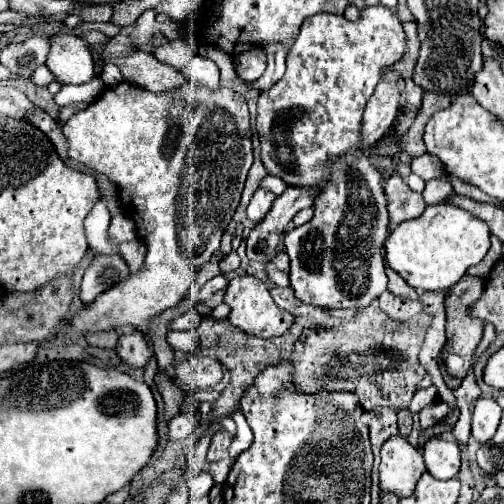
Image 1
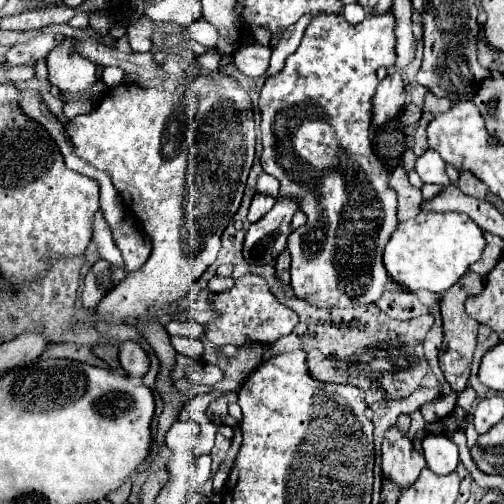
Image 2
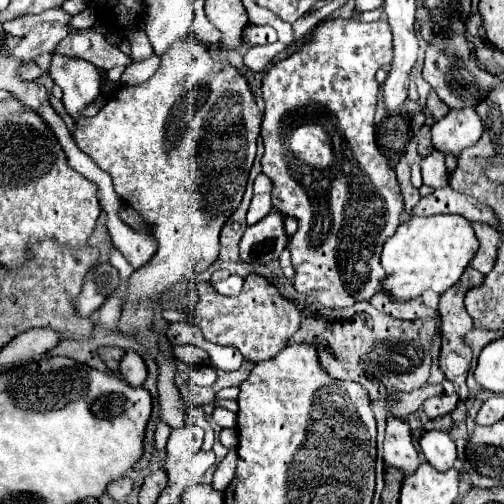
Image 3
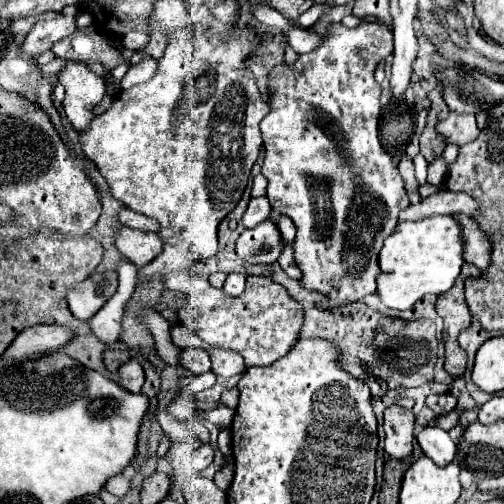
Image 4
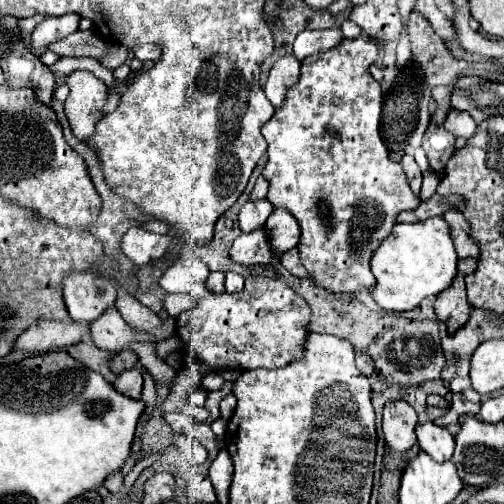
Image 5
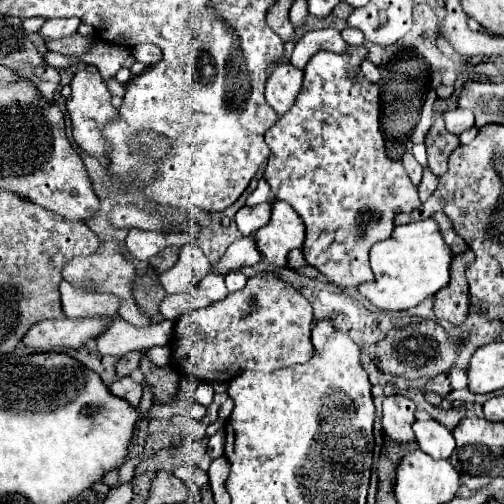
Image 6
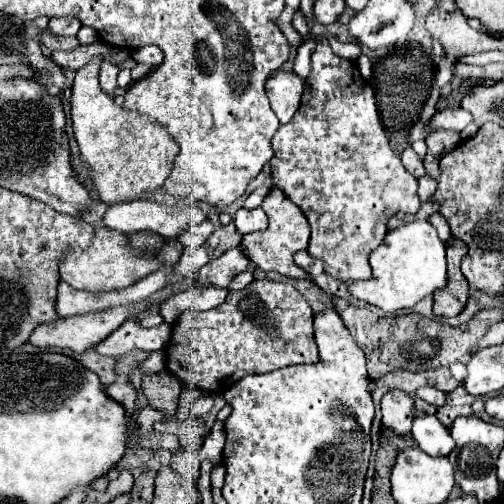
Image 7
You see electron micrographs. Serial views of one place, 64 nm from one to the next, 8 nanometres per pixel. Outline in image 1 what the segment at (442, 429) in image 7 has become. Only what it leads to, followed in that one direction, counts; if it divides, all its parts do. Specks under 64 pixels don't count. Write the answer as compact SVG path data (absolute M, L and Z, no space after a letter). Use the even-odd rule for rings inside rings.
M430 438L424 448L424 462L426 470L440 480L450 480L460 470L460 448L456 442L444 440L444 438Z

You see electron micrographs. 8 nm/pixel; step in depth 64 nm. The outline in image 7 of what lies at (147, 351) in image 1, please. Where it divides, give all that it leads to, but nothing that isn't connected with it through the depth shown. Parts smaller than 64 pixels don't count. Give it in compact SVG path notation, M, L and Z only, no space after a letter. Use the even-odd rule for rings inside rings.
M114 382L114 384L110 384L110 386L106 388L106 394L108 394L114 402L124 404L122 408L126 410L128 416L132 416L132 414L136 412L136 404L134 404L134 400L136 400L138 394L136 394L136 390L132 388L130 382Z

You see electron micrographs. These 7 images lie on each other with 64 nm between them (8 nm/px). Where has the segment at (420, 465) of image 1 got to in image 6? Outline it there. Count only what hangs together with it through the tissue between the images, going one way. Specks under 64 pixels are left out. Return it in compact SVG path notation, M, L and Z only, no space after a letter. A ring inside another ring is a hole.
M388 396L384 400L384 432L394 442L410 442L414 440L412 422L414 422L414 402L406 396Z

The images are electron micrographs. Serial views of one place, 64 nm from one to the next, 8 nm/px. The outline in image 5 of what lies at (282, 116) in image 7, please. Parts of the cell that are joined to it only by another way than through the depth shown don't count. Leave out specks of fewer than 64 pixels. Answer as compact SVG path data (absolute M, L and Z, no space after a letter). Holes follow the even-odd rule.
M292 54L280 58L270 70L270 76L264 84L266 98L270 100L270 104L274 108L282 108L288 90L296 86L298 80L300 80L300 64L296 62L296 58Z

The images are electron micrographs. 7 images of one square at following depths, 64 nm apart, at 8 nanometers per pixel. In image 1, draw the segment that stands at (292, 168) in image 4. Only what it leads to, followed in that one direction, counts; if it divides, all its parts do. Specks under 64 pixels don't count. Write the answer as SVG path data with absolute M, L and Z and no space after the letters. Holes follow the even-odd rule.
M370 6L362 12L360 20L350 22L344 16L338 14L316 14L310 16L308 20L304 20L300 34L286 58L286 74L268 90L262 90L260 98L258 98L258 138L262 144L262 164L268 170L268 174L274 174L278 178L282 178L288 186L304 186L304 188L320 188L312 208L314 208L314 216L312 220L308 220L304 226L300 228L292 228L286 232L284 236L284 246L286 252L290 256L290 286L294 288L294 294L298 300L302 300L304 304L312 304L318 308L358 308L358 306L370 306L372 300L376 300L388 284L388 276L386 276L386 264L384 264L384 242L390 236L390 216L388 216L388 198L384 192L384 184L382 184L382 172L370 162L370 158L362 152L360 148L360 128L362 128L362 114L366 108L368 98L374 94L376 84L380 82L380 70L386 66L396 64L404 54L404 30L402 30L402 22L398 18L398 14L390 8L384 6Z

